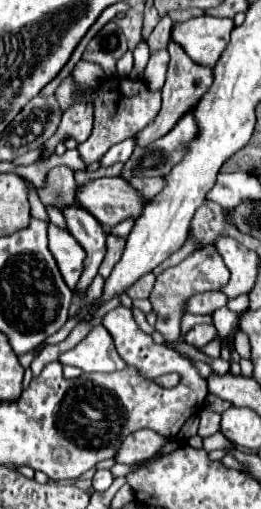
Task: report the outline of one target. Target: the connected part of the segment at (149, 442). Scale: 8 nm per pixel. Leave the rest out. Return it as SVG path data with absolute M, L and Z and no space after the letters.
M136 431L134 435L128 435L122 441L114 459L116 459L116 463L126 463L126 465L146 461L146 459L154 457L156 451L160 451L160 447L166 441L168 439L162 439L162 435L154 435L152 431Z

